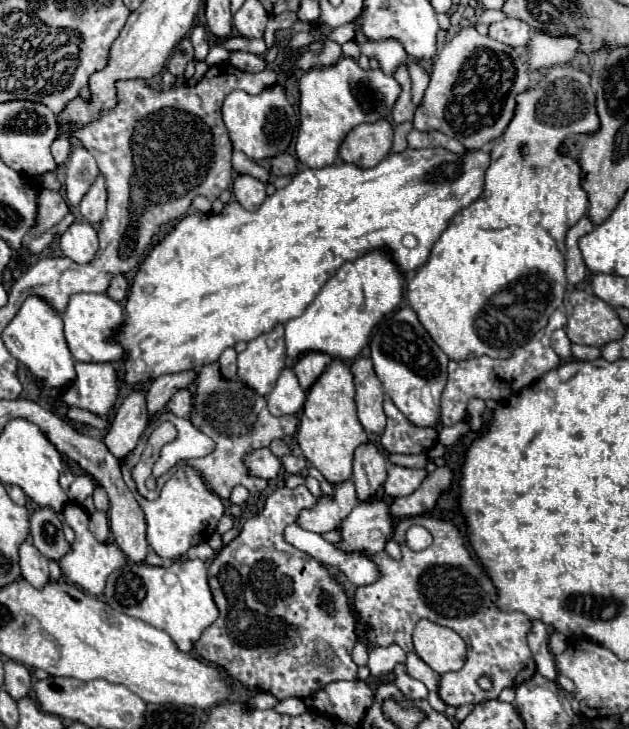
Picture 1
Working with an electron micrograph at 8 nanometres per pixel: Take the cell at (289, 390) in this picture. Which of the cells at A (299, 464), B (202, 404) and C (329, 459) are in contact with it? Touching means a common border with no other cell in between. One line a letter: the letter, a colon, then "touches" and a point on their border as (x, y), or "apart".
A: apart
B: touches (277, 415)
C: touches (303, 405)

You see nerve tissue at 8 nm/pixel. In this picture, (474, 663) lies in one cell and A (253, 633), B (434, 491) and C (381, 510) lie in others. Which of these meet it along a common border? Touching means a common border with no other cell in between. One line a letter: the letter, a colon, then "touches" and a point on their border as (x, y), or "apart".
A: touches (352, 608)
B: touches (414, 516)
C: touches (393, 529)

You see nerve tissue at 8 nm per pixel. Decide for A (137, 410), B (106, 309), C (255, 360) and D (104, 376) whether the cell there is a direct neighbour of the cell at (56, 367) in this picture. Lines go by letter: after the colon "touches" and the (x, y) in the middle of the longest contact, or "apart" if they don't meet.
A: apart
B: touches (65, 338)
C: apart
D: touches (72, 381)

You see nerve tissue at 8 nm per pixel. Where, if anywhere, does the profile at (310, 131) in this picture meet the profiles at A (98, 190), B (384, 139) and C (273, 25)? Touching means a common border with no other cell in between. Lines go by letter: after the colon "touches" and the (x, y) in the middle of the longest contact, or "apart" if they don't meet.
A: apart
B: touches (352, 129)
C: apart

